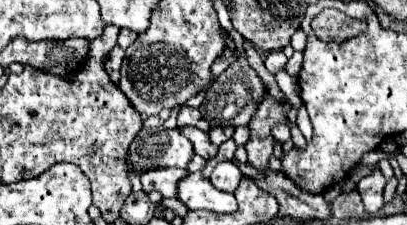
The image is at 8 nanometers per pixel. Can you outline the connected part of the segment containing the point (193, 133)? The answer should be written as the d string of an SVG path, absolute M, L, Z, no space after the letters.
M183 126L183 128L177 128L177 130L181 130L181 134L185 134L185 136L193 142L195 154L199 154L201 158L209 160L209 158L213 158L213 156L217 154L217 146L213 146L213 144L209 142L207 132L197 130L197 128L191 128L191 126Z

